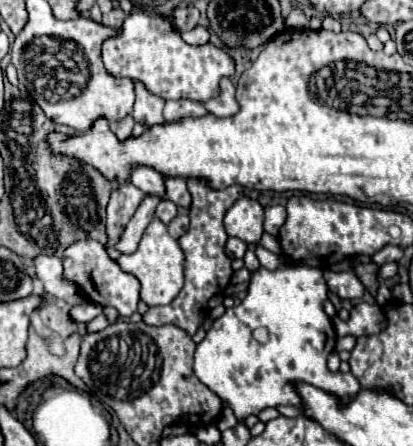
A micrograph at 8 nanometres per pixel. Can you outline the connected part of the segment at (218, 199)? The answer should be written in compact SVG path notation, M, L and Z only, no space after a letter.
M187 179L187 187L191 193L191 207L189 207L189 229L185 235L179 237L179 245L185 253L185 285L181 293L165 307L149 307L147 313L143 313L143 323L147 325L167 325L173 323L181 329L185 329L189 335L197 331L201 321L207 315L207 301L221 293L233 275L231 259L225 255L225 241L227 233L223 227L223 217L227 209L243 195L241 187L229 187L229 189L211 189L207 181L203 179Z

